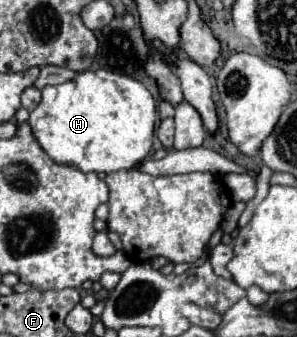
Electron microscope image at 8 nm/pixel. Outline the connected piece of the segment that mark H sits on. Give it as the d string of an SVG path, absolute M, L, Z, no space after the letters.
M84 70L74 80L46 86L28 124L40 148L56 162L82 172L118 172L140 164L153 146L156 104L134 78L110 70Z

